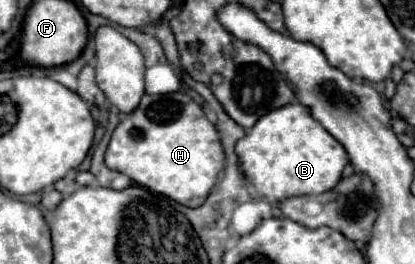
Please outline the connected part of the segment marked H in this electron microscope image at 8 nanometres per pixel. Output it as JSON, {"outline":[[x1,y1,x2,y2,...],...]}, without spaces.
{"outline":[[176,91,170,95,144,95,140,105,114,129,106,149,106,165,112,171,126,173,132,181,154,193,162,193,186,207,200,207,224,167,224,149,214,123,208,121,202,107,186,93]]}

